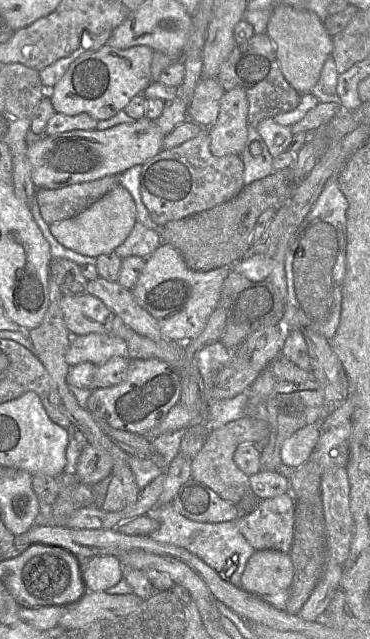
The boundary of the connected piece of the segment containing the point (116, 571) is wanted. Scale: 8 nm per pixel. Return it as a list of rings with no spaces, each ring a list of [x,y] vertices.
[[[96,555],[88,559],[83,580],[88,591],[106,591],[123,578],[118,556]]]

